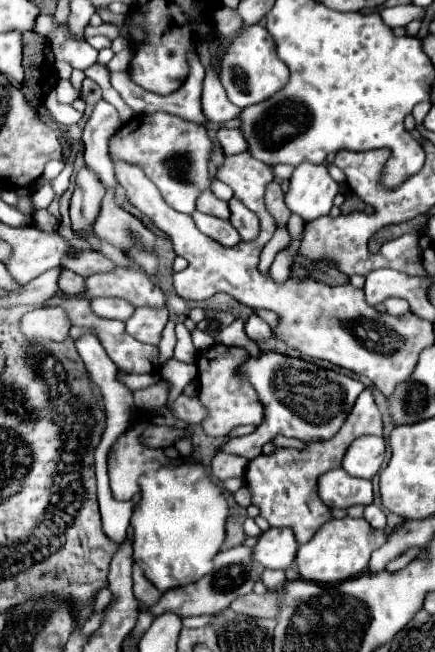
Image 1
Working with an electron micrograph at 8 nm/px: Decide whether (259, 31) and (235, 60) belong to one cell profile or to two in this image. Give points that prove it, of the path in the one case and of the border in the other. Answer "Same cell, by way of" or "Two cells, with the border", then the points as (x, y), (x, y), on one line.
Same cell, by way of (251, 48)

